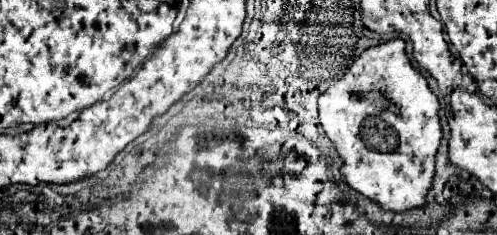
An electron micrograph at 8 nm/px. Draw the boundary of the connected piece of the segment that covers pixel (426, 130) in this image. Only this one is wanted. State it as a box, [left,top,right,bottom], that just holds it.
[318,37,442,211]

